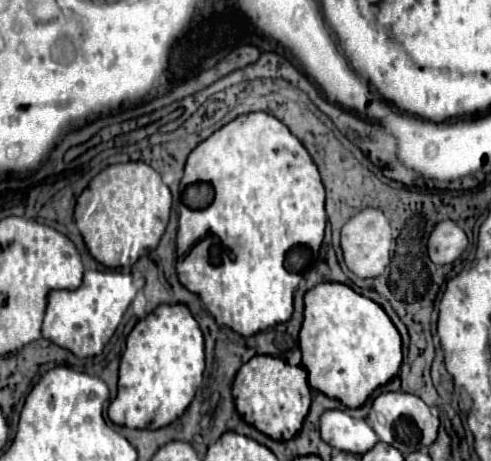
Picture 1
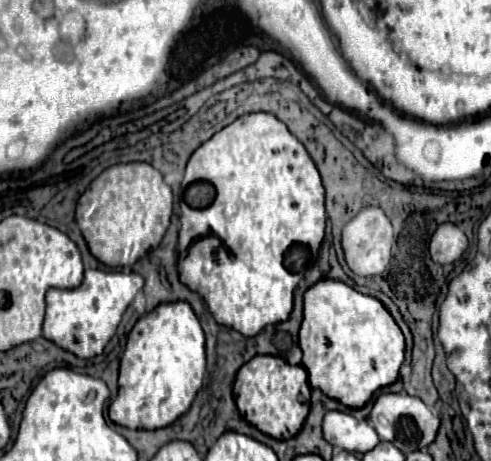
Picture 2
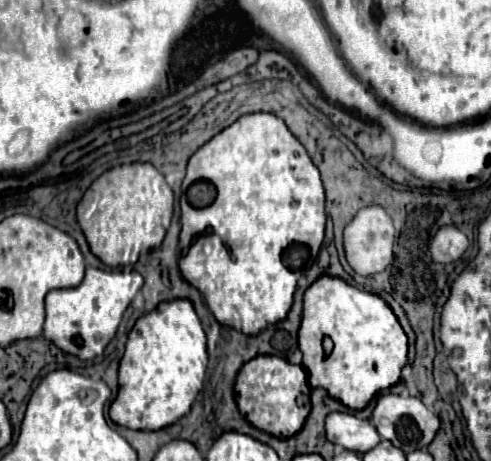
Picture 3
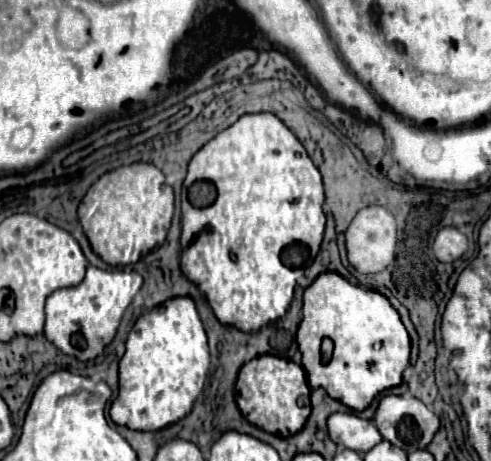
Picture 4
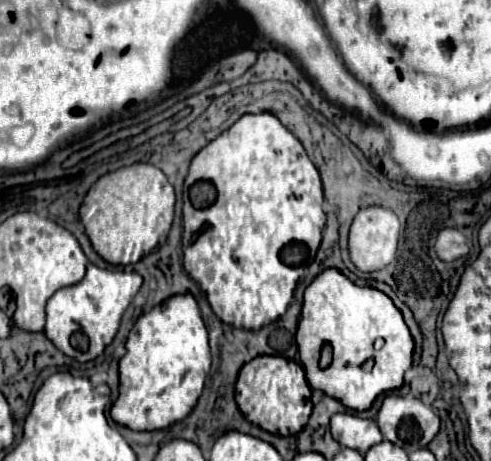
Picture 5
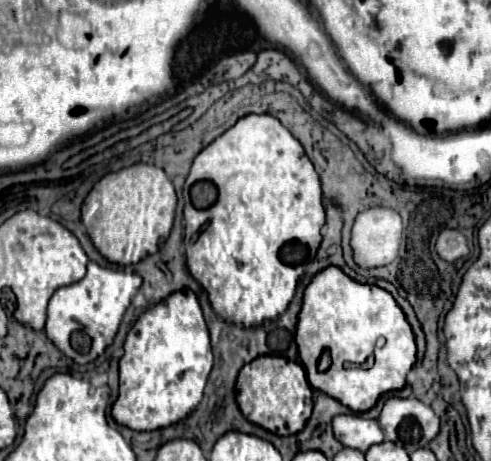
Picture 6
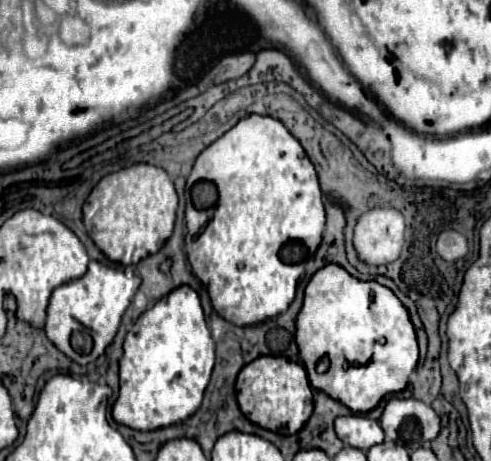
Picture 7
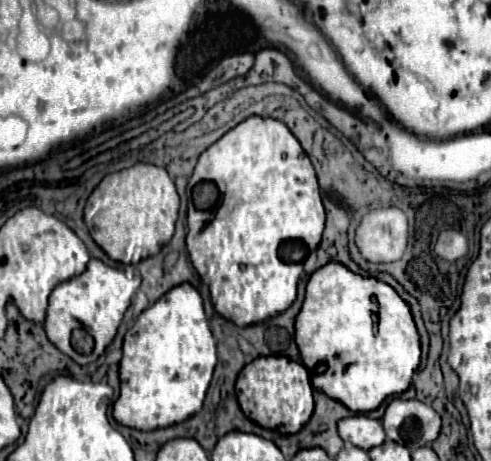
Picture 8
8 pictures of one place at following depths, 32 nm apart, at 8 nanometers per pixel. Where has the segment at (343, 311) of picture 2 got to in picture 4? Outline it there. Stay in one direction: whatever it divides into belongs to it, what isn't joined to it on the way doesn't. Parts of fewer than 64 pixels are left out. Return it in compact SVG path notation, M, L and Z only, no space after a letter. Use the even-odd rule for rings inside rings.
M324 272L320 274L306 290L304 290L304 308L302 308L302 322L296 334L296 342L302 354L302 366L308 376L308 384L312 388L324 388L328 396L334 400L340 400L344 406L360 412L370 406L370 402L384 390L390 390L394 386L400 386L402 372L410 364L410 336L404 328L400 314L390 304L390 300L376 292L366 290L360 286L350 284L344 276L338 272ZM324 338L330 338L334 342L334 356L330 364L322 366L320 362L320 344Z

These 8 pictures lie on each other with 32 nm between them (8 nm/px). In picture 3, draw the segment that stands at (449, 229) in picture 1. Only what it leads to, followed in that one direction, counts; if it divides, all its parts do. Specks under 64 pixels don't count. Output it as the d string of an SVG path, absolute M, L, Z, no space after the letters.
M444 226L440 232L434 236L430 252L436 262L454 262L458 260L468 248L468 238L456 228L456 226Z

